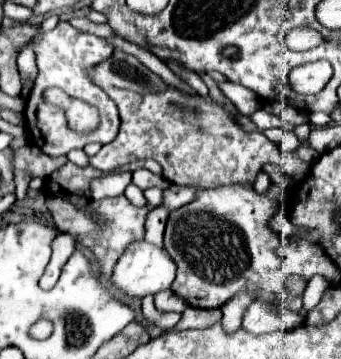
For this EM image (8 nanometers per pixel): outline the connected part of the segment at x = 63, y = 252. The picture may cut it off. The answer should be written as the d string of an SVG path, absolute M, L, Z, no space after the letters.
M58 234L52 242L52 258L46 266L46 272L42 274L42 288L54 288L58 282L58 276L62 272L62 266L68 262L72 252L76 250L76 238L70 234Z

